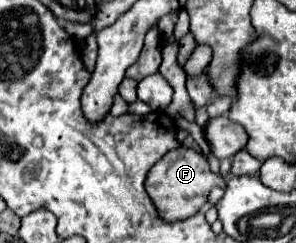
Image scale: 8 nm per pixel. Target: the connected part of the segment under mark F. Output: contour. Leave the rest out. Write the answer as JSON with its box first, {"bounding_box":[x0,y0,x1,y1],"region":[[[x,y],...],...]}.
{"bounding_box":[145,147,223,223],"region":[[[179,147],[163,155],[163,159],[159,159],[159,163],[155,163],[155,167],[149,171],[145,181],[147,195],[157,207],[159,217],[167,223],[183,221],[199,213],[199,209],[207,203],[207,197],[215,185],[223,185],[223,179],[209,169],[209,163],[203,159],[199,151],[187,147]]]}

